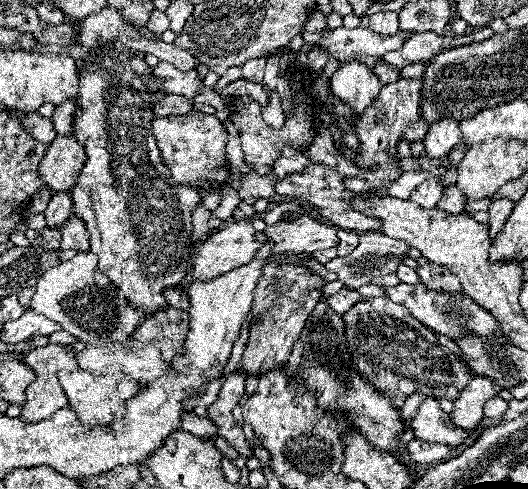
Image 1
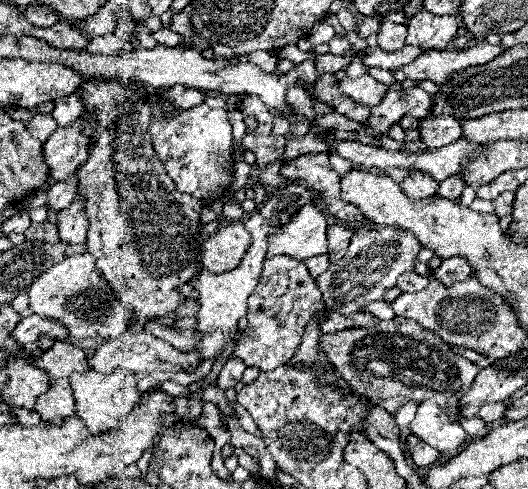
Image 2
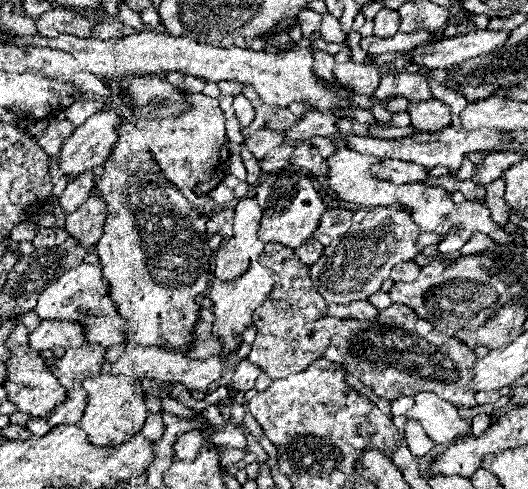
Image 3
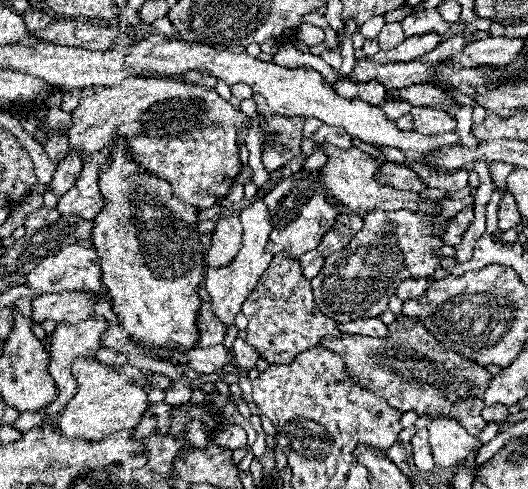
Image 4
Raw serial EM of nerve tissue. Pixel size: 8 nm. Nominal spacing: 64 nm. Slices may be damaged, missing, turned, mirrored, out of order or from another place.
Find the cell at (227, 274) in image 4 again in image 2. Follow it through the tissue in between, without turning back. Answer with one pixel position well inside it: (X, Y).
(223, 300)

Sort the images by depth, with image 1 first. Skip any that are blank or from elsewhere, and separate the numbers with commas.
1, 2, 3, 4

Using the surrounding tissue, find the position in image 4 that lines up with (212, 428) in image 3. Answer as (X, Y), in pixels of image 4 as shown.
(215, 410)

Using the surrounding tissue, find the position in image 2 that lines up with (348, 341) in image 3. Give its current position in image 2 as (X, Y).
(357, 352)

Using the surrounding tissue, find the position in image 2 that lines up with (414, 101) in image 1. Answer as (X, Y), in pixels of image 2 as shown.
(415, 108)

